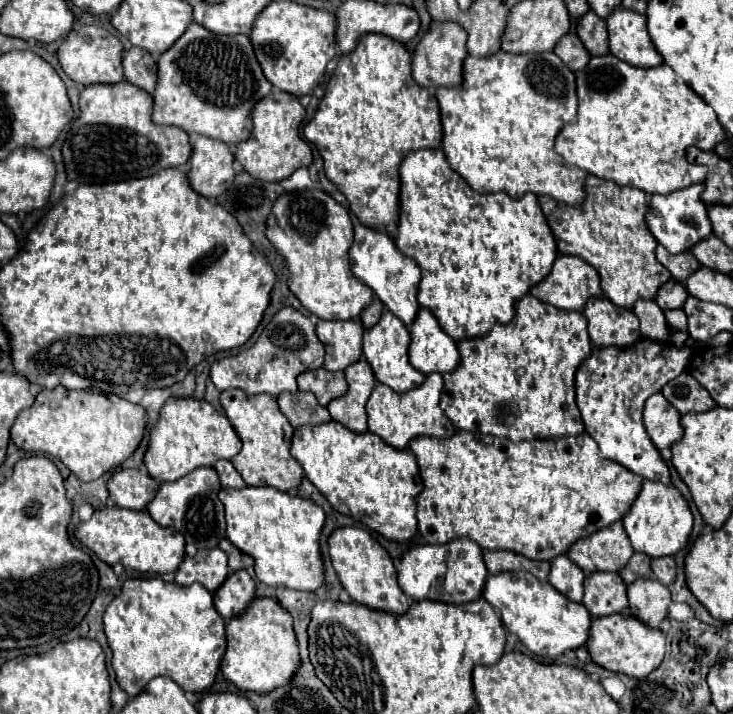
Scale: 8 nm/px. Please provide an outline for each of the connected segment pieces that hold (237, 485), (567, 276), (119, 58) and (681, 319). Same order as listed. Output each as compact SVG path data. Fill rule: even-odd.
M231 461L215 463L215 471L219 473L219 479L221 479L223 487L233 487L233 489L243 489L245 487L243 477L239 475L239 471L233 467Z
M557 257L551 273L531 289L531 295L563 311L583 311L587 301L603 295L599 273L579 257Z
M95 25L75 27L59 47L59 61L63 65L63 71L83 87L93 83L121 83L125 79L121 41L109 31Z
M682 309L664 311L667 322L672 327L687 330L687 316Z

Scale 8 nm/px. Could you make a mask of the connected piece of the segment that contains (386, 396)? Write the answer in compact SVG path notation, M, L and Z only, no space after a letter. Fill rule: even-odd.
M431 373L425 377L425 383L419 389L411 389L407 393L397 393L391 387L379 383L369 401L367 401L367 417L369 417L369 431L383 437L395 449L407 449L409 443L419 435L429 437L453 437L455 429L451 421L439 407L439 397L443 391L443 377L441 373Z

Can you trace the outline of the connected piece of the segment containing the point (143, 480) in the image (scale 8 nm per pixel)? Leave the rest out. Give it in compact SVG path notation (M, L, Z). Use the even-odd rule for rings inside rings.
M123 469L117 471L109 483L109 493L111 499L123 507L123 509L133 509L133 511L145 511L151 499L159 491L159 483L149 477L145 469Z

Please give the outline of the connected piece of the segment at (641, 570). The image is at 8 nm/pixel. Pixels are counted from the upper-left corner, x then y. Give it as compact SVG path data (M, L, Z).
M635 553L631 557L631 561L627 563L627 567L619 573L627 583L635 581L635 579L651 579L651 557L643 555L643 553Z

